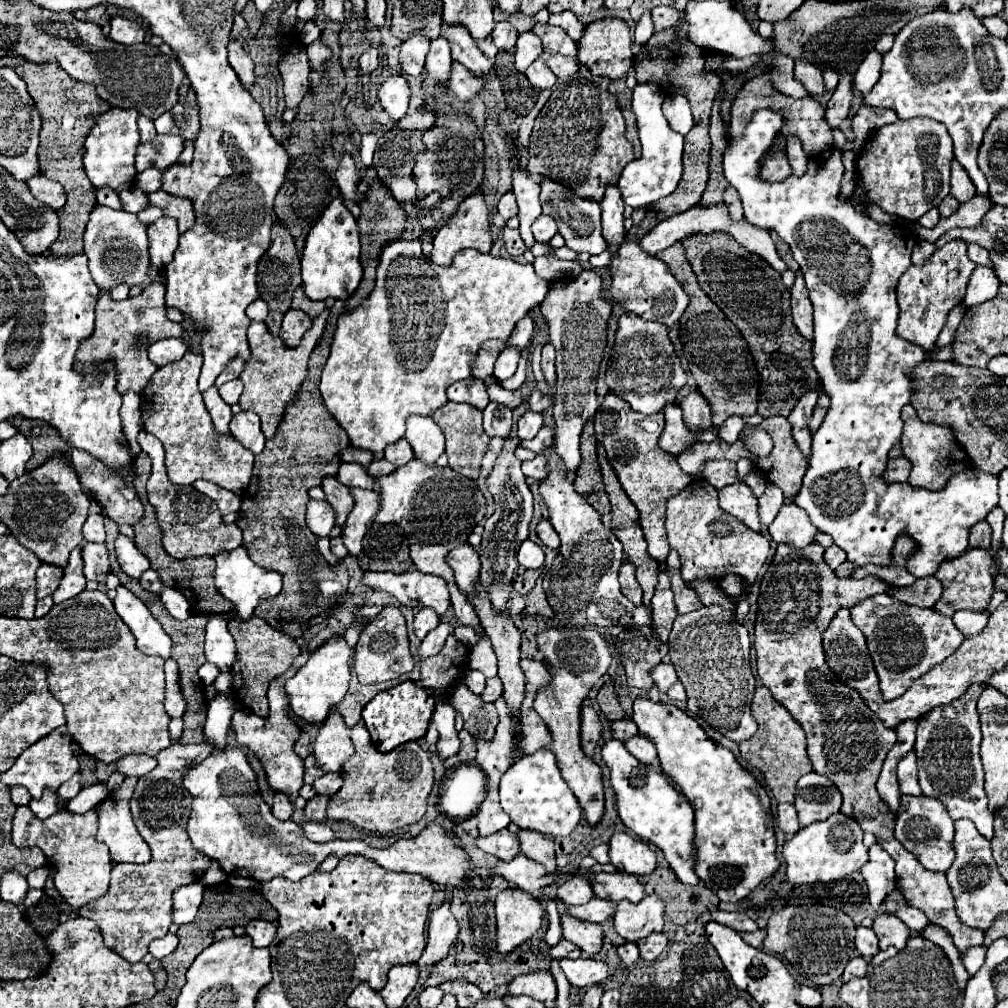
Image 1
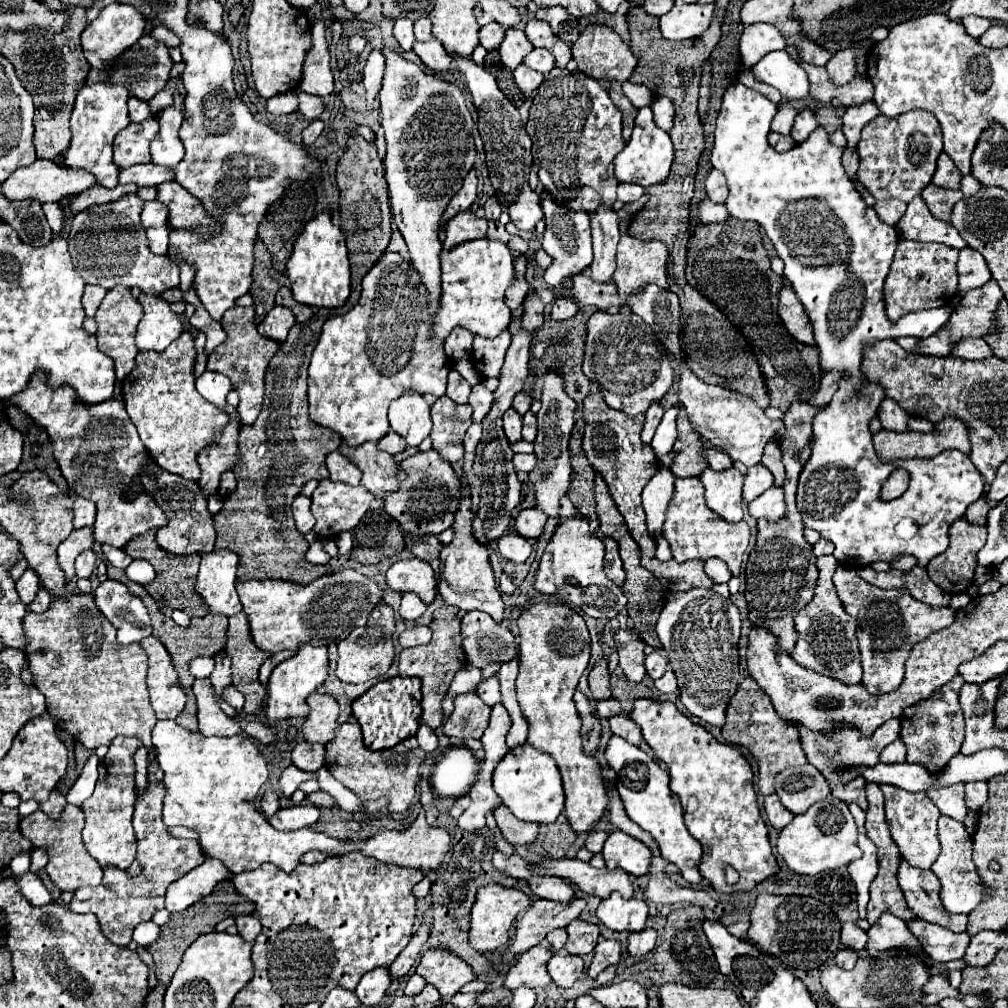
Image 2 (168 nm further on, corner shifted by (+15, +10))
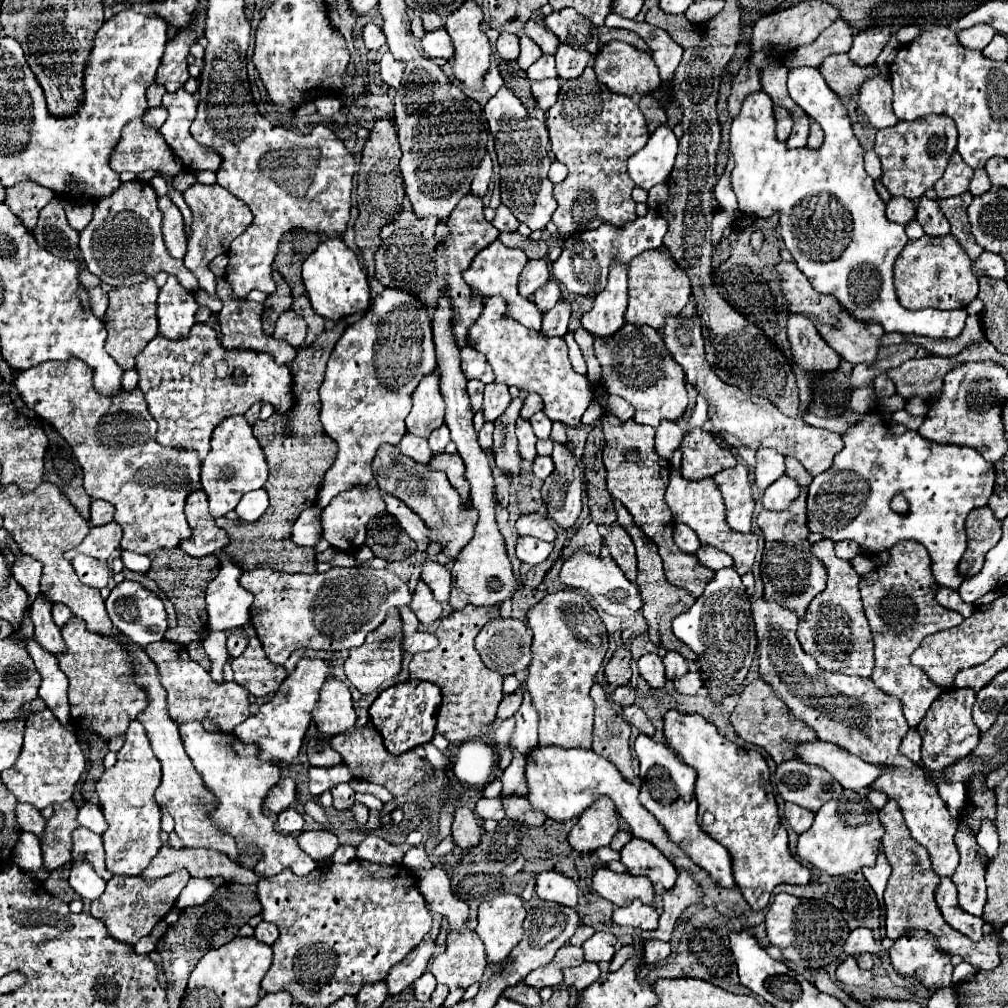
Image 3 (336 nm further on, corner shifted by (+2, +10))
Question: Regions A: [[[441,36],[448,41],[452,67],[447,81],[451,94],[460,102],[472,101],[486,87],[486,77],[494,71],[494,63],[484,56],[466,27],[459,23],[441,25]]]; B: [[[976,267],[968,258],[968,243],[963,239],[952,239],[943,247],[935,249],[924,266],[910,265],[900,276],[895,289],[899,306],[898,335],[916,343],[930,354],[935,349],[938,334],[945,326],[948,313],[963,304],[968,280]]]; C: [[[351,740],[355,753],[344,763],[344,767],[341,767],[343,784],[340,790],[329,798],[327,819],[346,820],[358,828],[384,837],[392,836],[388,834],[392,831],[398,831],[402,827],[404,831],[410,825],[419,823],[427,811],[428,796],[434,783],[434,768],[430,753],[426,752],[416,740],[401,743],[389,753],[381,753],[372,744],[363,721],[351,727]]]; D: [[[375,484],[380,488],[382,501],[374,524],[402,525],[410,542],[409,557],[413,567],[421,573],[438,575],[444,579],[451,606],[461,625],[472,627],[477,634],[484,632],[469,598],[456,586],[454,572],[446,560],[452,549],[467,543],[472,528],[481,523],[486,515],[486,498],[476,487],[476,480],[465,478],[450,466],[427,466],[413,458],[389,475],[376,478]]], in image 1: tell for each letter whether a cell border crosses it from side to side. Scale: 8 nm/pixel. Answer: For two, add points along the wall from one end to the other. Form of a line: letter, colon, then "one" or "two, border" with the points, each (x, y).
A: two, border (453, 61), (456, 60), (477, 77), (485, 77)
B: one
C: one
D: one

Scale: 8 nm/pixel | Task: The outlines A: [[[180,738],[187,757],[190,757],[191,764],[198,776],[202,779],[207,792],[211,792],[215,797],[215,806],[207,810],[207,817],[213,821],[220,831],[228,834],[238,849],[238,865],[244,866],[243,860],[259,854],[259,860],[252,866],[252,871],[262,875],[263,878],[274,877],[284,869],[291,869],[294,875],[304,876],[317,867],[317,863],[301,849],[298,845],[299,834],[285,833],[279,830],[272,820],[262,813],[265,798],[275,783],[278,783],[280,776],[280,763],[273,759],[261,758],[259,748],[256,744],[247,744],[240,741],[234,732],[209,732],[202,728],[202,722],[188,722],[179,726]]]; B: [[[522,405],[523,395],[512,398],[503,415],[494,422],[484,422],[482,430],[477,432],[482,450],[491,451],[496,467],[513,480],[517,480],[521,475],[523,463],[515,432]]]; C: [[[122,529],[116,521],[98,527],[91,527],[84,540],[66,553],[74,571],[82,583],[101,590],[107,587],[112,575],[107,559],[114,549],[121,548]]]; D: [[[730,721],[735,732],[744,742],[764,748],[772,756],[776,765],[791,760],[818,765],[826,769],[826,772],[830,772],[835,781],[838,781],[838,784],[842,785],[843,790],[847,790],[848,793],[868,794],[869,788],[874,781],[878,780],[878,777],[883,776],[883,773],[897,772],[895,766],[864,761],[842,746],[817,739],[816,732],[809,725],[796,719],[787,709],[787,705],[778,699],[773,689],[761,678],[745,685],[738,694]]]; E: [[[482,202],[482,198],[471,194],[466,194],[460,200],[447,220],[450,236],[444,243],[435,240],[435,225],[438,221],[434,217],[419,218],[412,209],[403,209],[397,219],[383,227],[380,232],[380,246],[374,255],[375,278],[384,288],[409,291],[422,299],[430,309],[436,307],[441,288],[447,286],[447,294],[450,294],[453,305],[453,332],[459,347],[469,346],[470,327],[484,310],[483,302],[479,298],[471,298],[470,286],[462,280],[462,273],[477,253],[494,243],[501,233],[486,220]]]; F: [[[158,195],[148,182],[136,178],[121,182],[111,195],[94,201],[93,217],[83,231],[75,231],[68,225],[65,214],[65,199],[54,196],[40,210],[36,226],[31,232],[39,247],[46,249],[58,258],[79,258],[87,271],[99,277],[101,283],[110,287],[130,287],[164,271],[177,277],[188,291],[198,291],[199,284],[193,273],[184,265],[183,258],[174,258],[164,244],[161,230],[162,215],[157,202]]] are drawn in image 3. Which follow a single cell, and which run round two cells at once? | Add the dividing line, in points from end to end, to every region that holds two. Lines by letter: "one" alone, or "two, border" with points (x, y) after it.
A: one
B: two, border (493, 422), (492, 436), (490, 450)
C: two, border (106, 560), (80, 553), (72, 561)
D: two, border (816, 738), (799, 742), (795, 746), (795, 754), (799, 759)
E: one
F: two, border (79, 232), (78, 248), (82, 258)

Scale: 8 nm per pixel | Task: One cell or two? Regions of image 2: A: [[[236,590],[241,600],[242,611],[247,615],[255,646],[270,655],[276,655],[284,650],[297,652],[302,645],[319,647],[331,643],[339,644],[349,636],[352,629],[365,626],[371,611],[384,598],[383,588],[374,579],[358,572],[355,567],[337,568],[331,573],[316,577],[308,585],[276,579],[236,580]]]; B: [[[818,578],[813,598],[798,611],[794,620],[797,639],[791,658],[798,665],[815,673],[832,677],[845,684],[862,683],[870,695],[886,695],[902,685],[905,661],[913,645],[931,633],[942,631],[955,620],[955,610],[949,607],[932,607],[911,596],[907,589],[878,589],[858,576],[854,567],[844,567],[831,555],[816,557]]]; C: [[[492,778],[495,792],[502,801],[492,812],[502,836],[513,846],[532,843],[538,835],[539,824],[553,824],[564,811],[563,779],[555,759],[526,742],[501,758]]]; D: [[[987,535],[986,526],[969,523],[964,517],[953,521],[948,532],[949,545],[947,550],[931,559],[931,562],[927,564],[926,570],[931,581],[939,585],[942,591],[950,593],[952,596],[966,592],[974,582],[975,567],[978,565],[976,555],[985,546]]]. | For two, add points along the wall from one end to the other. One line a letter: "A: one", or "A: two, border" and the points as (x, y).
A: one
B: two, border (840, 565), (834, 570), (832, 580), (842, 606), (856, 618), (861, 682)
C: two, border (502, 805), (518, 818), (538, 824)
D: one

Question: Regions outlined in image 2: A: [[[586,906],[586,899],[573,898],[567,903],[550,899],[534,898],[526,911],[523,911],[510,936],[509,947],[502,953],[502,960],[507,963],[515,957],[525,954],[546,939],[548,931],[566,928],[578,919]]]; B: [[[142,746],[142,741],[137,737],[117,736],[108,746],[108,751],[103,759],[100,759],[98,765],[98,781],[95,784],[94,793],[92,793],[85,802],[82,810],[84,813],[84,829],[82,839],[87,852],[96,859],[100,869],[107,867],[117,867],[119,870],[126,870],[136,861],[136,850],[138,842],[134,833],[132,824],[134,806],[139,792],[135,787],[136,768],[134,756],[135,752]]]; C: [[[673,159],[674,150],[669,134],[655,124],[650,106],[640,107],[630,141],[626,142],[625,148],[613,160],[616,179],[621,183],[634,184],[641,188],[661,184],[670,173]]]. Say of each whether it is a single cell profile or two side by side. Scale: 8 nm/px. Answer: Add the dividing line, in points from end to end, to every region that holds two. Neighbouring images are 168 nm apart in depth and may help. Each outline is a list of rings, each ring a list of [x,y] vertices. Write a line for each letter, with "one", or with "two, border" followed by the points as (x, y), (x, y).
A: one
B: one
C: one

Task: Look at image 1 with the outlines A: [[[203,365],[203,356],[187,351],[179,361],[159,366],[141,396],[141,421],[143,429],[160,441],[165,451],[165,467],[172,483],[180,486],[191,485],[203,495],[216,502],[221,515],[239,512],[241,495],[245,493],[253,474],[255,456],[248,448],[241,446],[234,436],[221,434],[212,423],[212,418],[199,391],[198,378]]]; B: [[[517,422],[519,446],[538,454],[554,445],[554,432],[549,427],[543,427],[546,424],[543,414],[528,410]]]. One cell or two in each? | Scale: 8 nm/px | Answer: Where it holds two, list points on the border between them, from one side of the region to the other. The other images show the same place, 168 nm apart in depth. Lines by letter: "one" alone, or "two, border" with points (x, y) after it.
A: two, border (190, 484), (196, 479), (202, 478), (232, 490), (240, 496)
B: two, border (542, 425), (531, 438), (519, 440)

